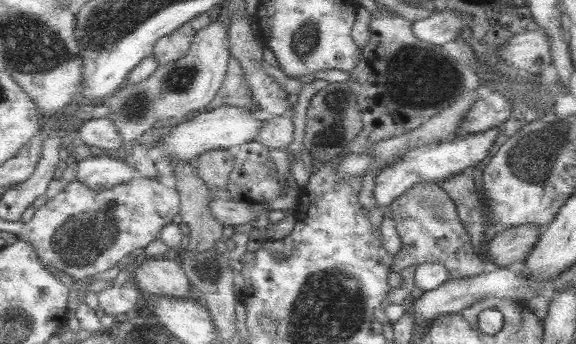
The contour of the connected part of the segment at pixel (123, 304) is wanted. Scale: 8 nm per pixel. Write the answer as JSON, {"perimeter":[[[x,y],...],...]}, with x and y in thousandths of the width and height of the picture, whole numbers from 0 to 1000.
{"perimeter":[[[201,820],[194,837],[167,855],[170,860],[170,890],[184,907],[184,919],[205,924],[212,930],[219,907],[236,901],[236,878],[240,878],[240,855],[233,831],[222,826],[208,826]]]}

